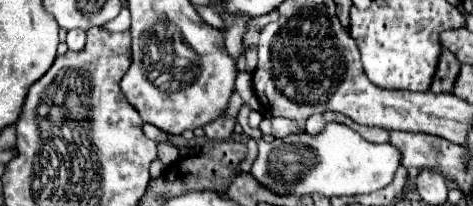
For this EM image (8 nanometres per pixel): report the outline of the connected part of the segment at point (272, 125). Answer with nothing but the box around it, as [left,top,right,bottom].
[259,116,303,138]

